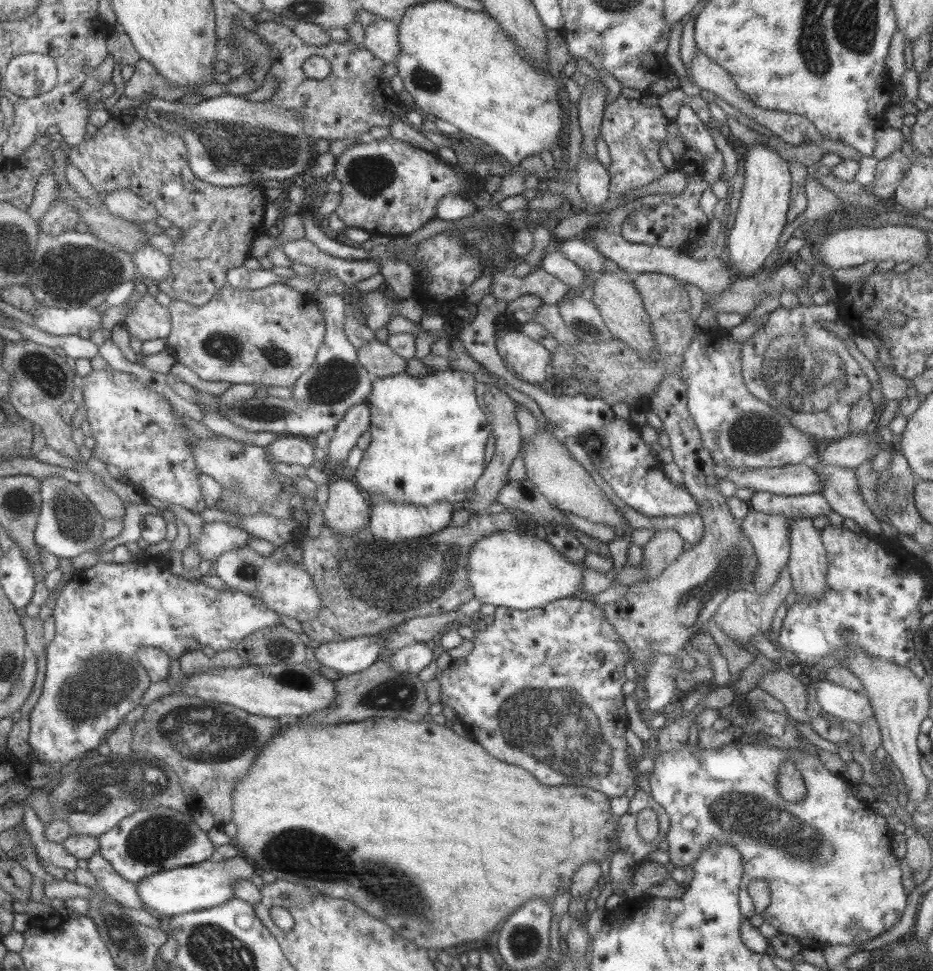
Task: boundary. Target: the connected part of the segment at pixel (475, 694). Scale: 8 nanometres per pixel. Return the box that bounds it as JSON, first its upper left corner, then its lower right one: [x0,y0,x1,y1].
[434,596,637,798]

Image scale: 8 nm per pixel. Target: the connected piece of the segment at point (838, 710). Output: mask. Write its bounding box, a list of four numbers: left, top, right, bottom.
[815,679,874,723]

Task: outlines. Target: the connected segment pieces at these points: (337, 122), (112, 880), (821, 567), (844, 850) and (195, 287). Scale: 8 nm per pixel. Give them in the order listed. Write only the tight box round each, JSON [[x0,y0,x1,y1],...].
[[254,20,406,142],[87,853,143,908],[786,516,828,599],[646,742,906,948],[67,112,267,306]]

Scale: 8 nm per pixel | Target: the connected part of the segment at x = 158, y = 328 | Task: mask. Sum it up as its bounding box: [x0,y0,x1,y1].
[121,292,170,341]

